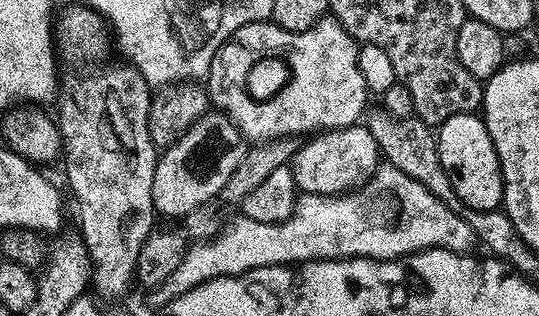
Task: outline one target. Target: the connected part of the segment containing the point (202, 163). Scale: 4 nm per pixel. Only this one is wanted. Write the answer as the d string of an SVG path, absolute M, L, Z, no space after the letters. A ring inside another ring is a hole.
M223 113L204 115L174 145L163 148L157 158L152 186L152 206L157 216L183 220L186 213L211 204L226 185L230 173L238 169L246 150L240 128Z

